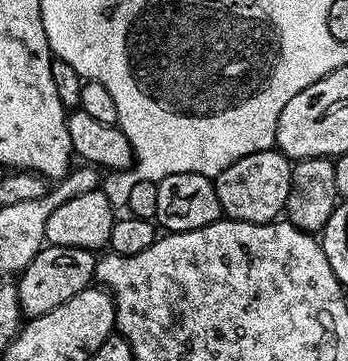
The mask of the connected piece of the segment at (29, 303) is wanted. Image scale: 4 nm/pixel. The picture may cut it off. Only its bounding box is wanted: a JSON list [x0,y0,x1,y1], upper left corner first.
[16,245,98,317]

